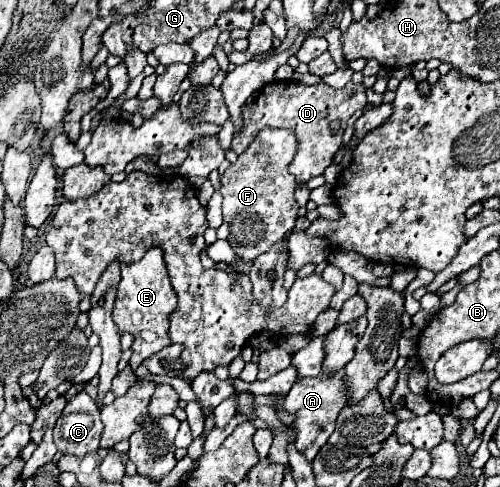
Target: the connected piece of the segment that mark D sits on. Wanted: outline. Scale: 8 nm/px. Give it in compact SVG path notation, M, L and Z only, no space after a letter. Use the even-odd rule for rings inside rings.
M273 81L273 83L265 85L265 89L255 97L253 103L243 107L245 127L243 127L243 133L233 137L231 149L235 153L243 153L263 127L291 129L291 131L295 131L295 137L297 137L297 153L295 153L293 161L289 163L287 171L291 175L295 175L297 183L305 183L307 179L321 175L331 165L331 157L341 147L341 135L343 135L347 119L357 109L363 109L365 105L367 105L367 99L365 99L363 85L347 83L343 89L333 89L325 83L301 85L301 83L293 83L293 81ZM333 121L341 123L341 129L335 133L331 133Z

